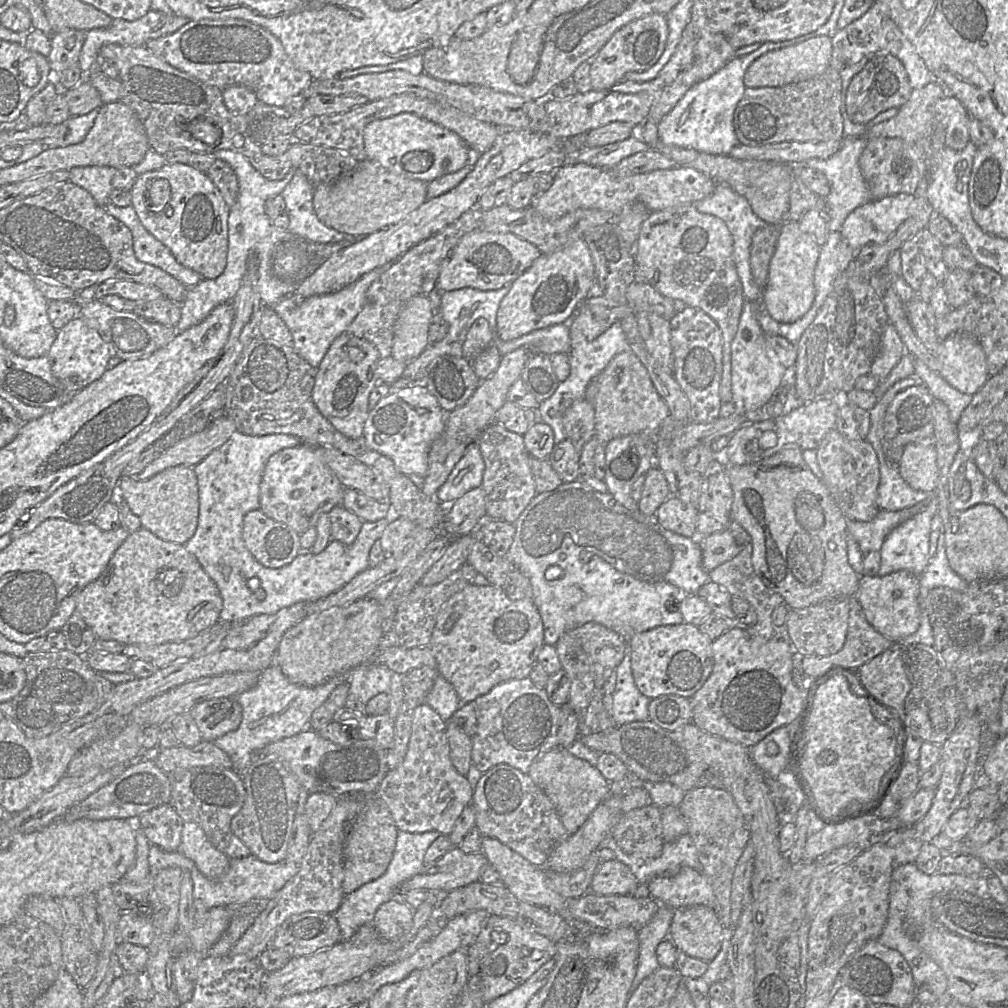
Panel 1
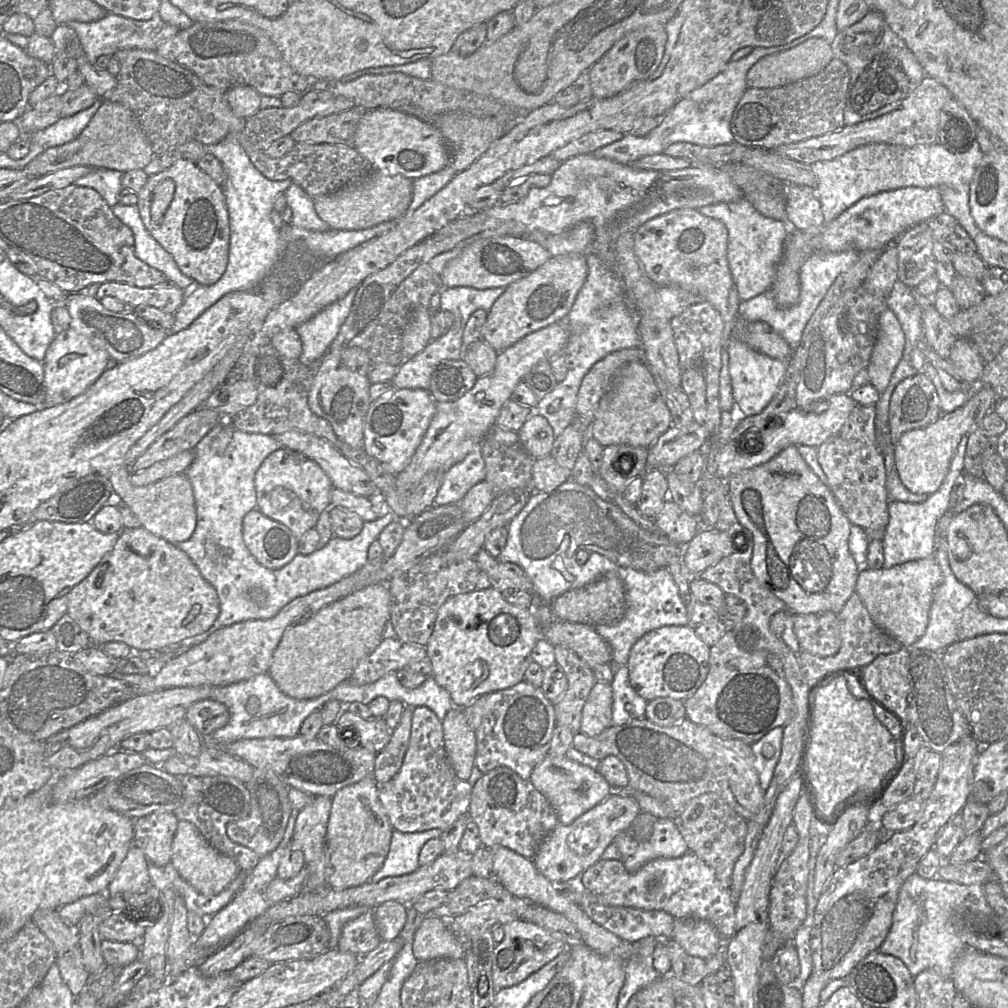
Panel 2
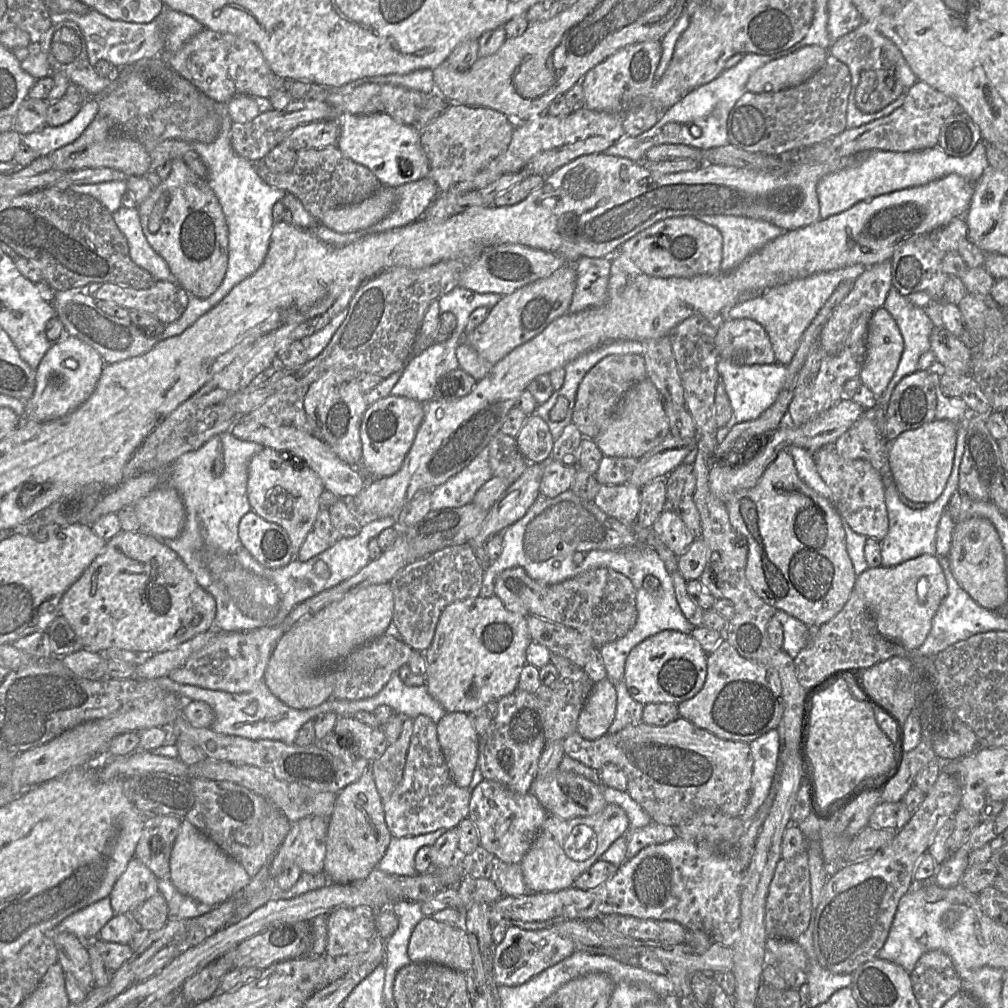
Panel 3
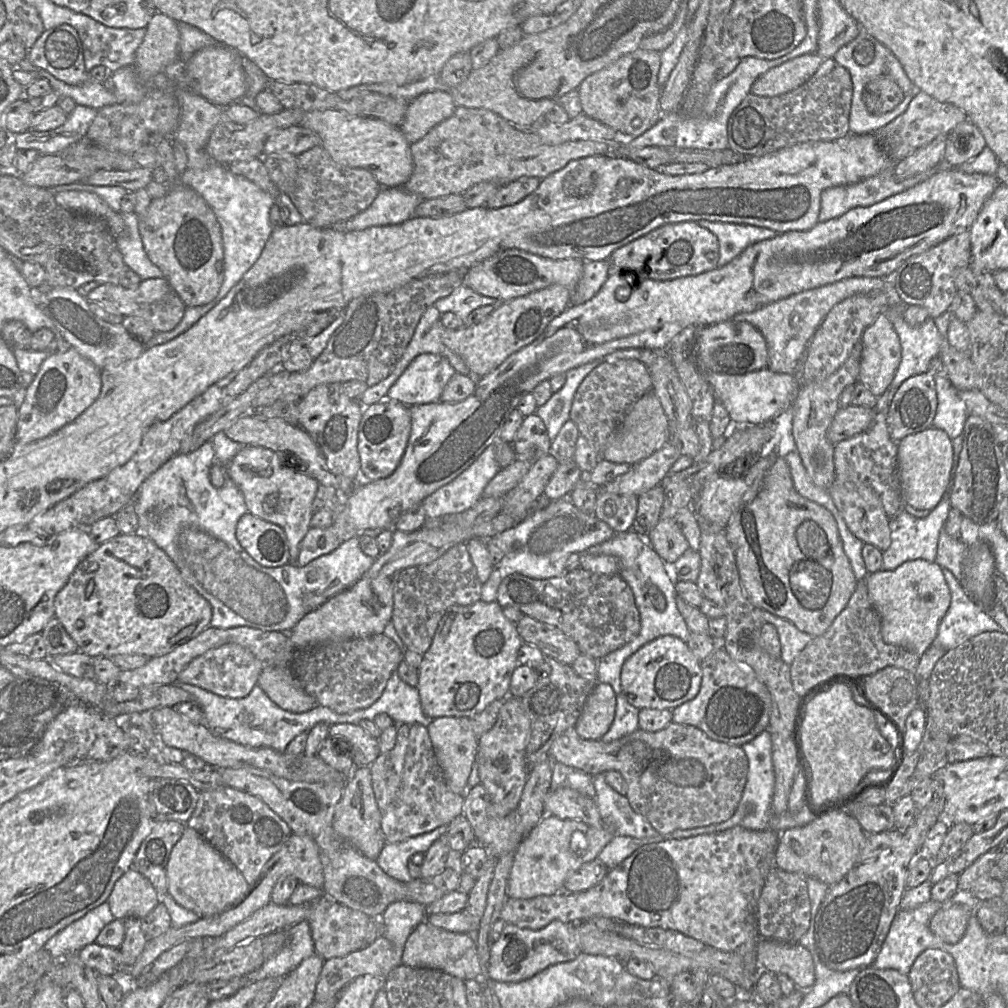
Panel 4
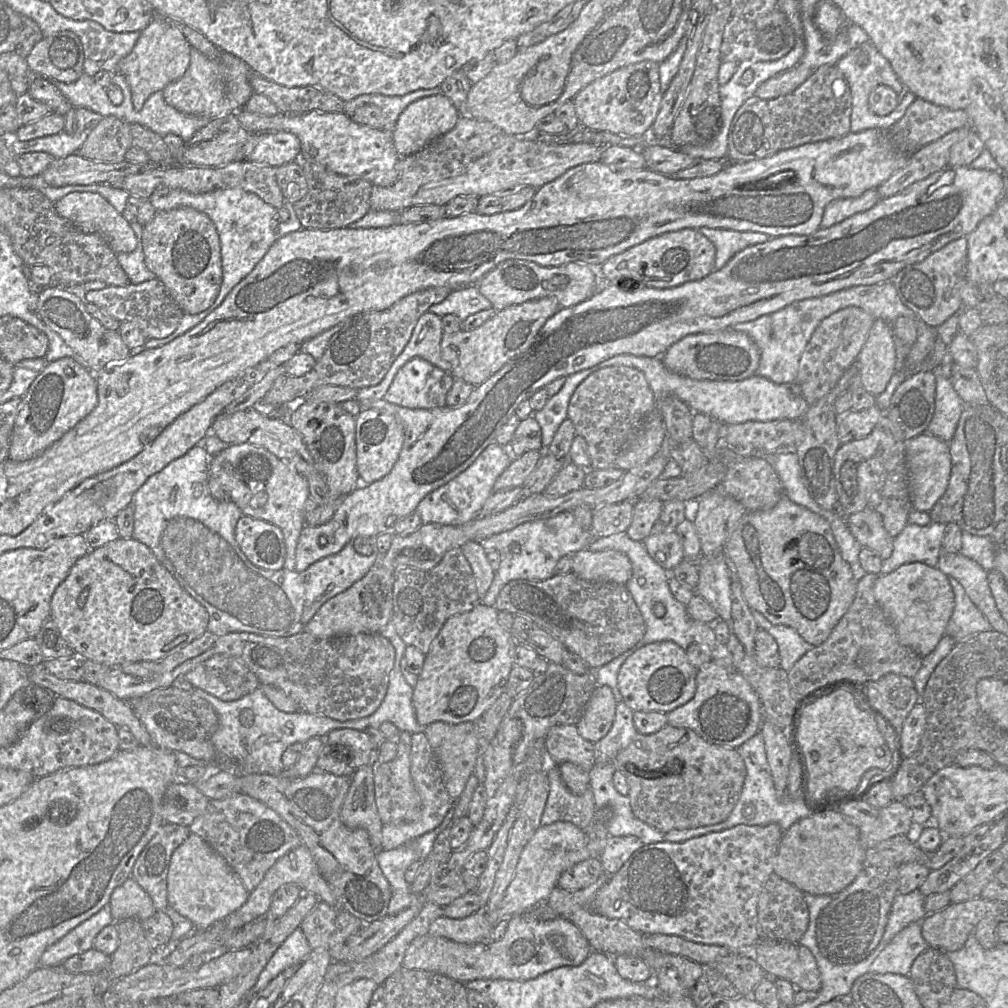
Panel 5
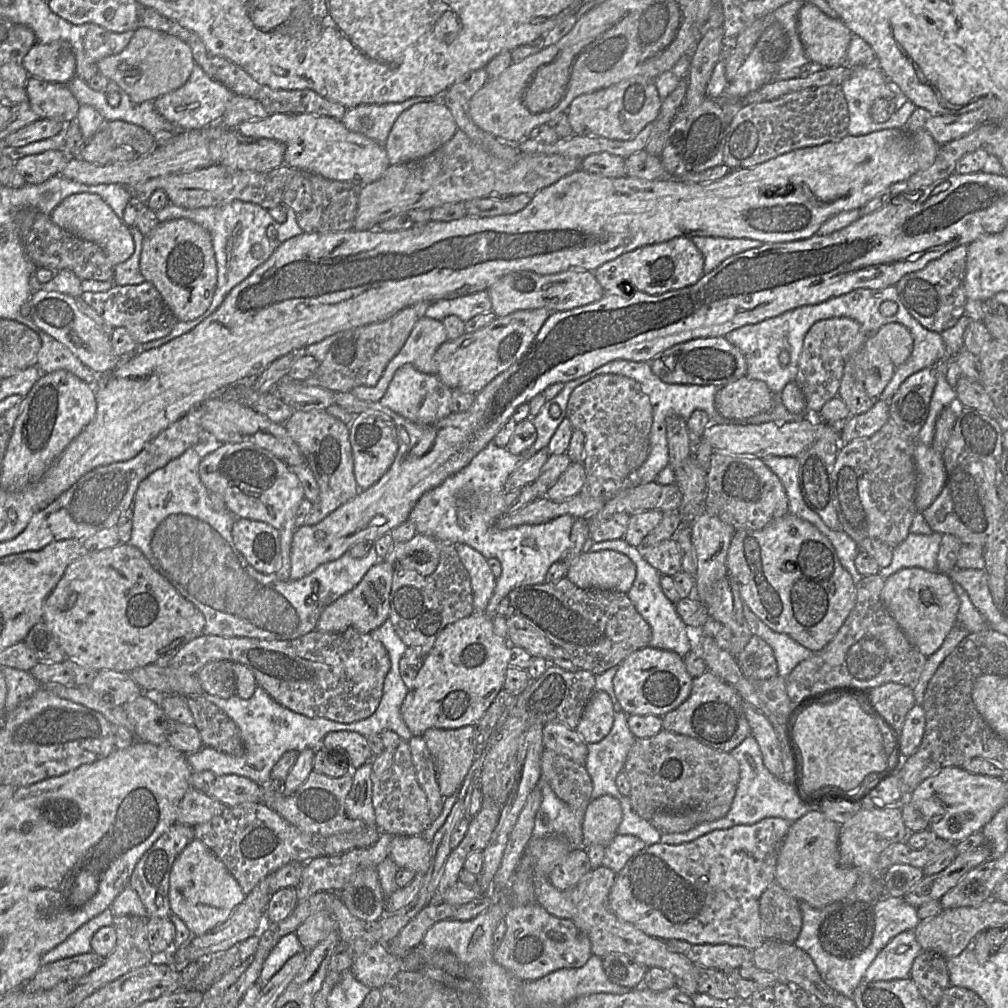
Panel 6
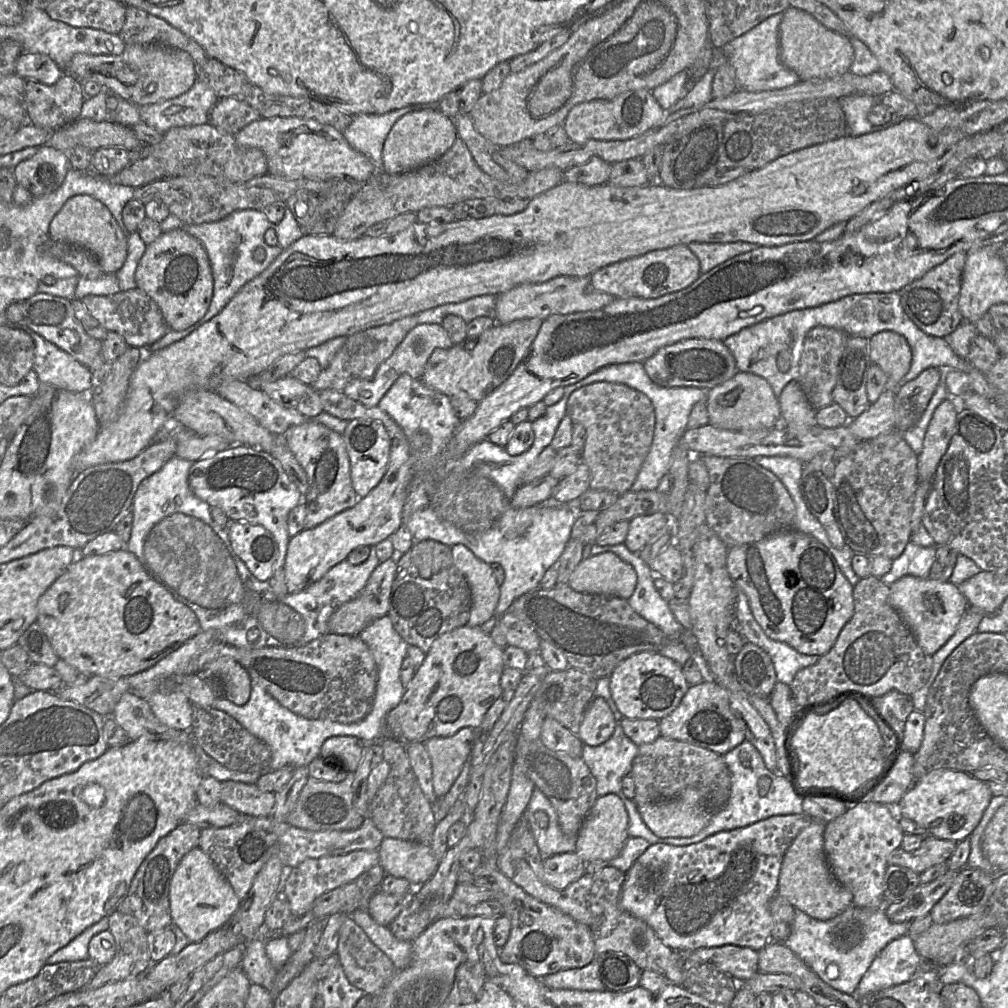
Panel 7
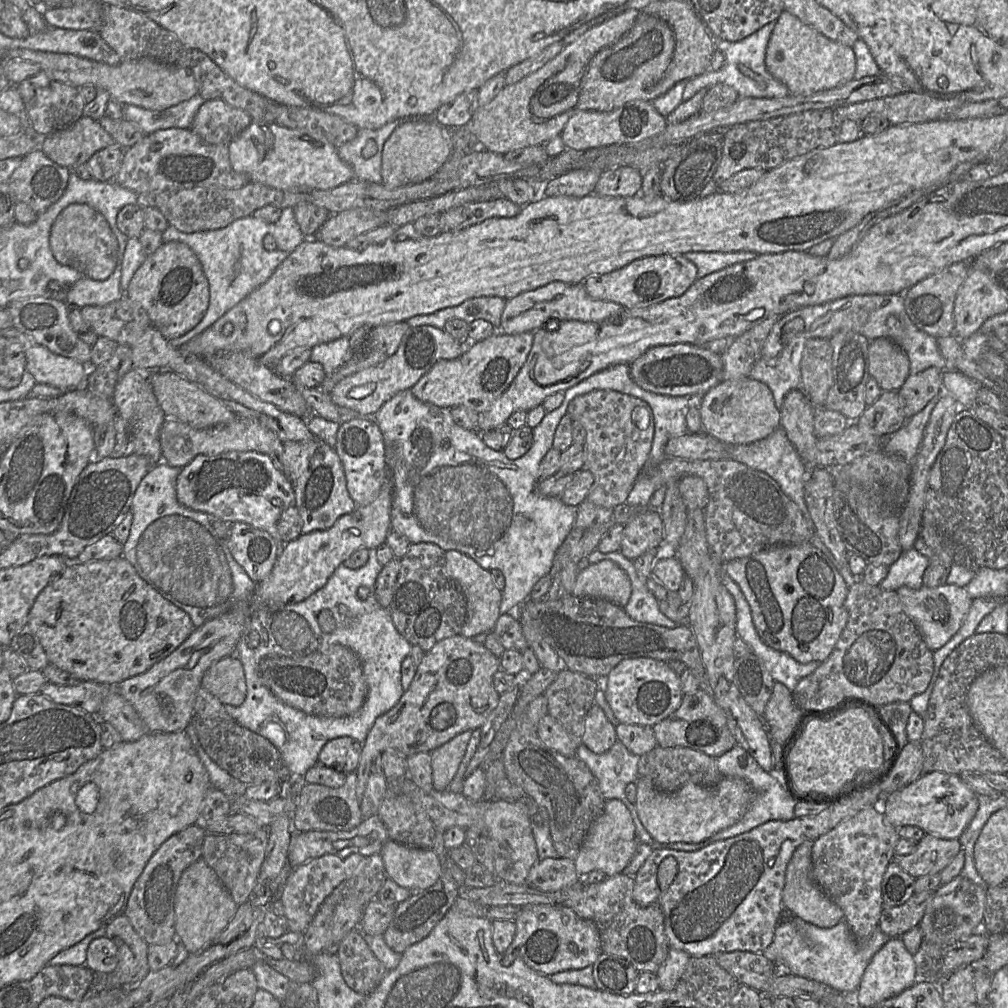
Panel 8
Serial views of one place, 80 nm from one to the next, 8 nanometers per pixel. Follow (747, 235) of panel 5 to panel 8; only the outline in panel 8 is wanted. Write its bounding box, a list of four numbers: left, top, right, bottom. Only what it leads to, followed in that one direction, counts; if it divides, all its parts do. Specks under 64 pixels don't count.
[683,251,757,279]

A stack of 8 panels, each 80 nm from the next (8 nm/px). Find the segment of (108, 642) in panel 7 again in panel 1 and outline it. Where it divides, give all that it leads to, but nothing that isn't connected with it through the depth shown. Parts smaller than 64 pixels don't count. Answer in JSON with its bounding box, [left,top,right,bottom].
[75,527,221,645]

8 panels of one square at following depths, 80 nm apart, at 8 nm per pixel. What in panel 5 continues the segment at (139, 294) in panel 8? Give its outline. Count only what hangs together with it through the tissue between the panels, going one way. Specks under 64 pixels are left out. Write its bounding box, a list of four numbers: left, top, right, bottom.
[142,207,222,314]

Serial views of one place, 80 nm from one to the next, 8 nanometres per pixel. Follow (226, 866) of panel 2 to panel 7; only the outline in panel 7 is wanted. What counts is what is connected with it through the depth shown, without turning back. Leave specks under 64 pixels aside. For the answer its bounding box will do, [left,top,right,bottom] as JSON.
[169,846,242,942]

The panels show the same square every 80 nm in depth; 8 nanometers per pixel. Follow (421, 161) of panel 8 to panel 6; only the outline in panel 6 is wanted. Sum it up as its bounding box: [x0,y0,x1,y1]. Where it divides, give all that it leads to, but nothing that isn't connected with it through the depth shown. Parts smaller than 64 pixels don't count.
[384,102,457,166]

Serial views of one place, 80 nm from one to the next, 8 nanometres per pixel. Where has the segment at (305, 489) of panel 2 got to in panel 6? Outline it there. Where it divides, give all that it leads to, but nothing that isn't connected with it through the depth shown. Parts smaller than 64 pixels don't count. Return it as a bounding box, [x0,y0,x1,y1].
[198,443,304,581]

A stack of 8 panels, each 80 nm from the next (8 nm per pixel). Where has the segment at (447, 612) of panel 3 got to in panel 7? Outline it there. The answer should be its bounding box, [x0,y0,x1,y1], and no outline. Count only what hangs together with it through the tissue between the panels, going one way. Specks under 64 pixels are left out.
[385,625,505,746]

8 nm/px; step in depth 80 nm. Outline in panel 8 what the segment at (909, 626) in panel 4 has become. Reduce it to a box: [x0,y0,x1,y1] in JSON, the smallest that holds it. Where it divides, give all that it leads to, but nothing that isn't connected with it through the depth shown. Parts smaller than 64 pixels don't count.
[896,584,972,652]

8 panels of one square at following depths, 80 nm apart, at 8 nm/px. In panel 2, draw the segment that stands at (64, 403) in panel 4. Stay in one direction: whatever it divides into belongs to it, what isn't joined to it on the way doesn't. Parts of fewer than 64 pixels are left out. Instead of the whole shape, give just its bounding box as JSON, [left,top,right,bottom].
[41,327,109,407]

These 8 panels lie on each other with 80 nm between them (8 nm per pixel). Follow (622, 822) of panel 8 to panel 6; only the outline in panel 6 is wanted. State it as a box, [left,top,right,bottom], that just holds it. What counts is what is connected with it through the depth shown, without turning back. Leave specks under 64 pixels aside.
[583,795,622,848]

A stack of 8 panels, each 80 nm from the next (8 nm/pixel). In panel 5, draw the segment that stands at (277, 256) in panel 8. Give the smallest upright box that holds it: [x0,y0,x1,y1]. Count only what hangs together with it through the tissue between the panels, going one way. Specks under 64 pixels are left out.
[144,188,302,349]

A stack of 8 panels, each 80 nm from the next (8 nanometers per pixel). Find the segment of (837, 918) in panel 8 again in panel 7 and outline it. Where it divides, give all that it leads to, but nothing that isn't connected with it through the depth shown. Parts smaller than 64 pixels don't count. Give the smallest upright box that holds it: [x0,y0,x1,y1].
[778,821,853,921]

